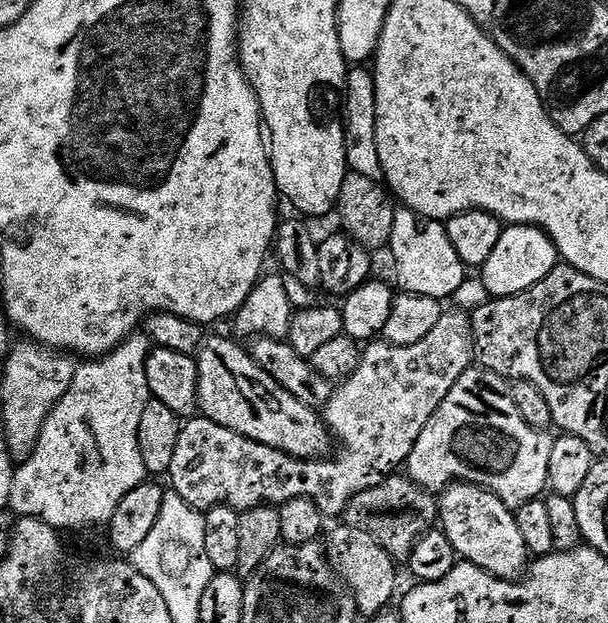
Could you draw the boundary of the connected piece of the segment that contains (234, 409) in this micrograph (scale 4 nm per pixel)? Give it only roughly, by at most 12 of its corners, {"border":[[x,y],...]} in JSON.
{"border":[[242,343],[199,347],[199,412],[302,460],[333,448],[297,402]]}

